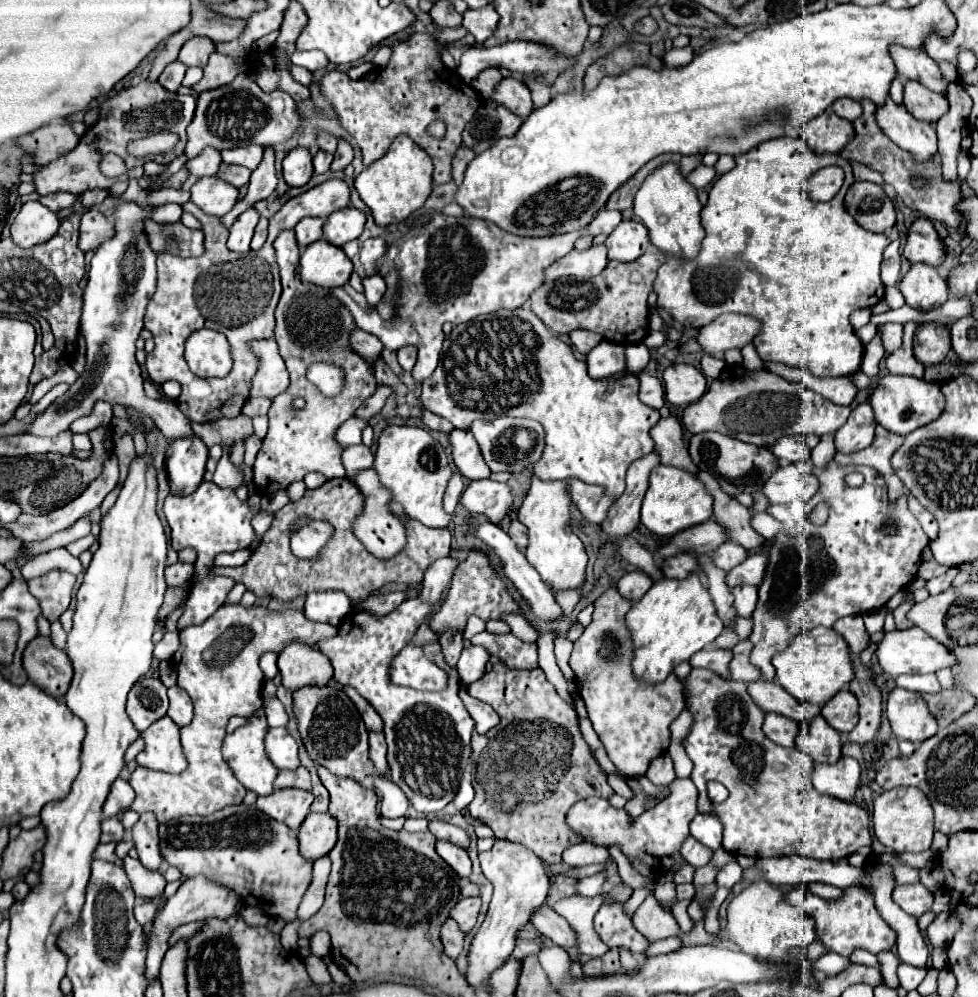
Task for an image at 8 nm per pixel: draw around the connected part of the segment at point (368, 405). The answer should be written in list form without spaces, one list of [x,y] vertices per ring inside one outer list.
[[[377,385],[375,393],[363,401],[363,405],[357,409],[355,415],[361,417],[361,419],[371,419],[373,415],[377,415],[377,413],[381,411],[381,407],[385,405],[385,401],[387,401],[387,397],[389,397],[391,393],[393,393],[391,387],[387,387],[387,385]]]

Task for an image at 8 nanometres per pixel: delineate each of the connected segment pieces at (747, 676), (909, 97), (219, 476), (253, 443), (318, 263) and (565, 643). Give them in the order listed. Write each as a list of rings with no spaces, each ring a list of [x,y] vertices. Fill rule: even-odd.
[[[739,641],[733,647],[733,661],[731,661],[731,679],[735,681],[743,681],[743,683],[751,683],[757,681],[761,677],[761,671],[757,671],[757,667],[749,661],[749,653],[753,649],[753,643],[747,641]]]
[[[913,81],[905,85],[903,103],[915,119],[927,123],[937,123],[949,111],[949,103],[943,95],[937,95],[927,87],[921,87],[921,83],[913,83]]]
[[[223,453],[223,459],[217,463],[217,471],[213,475],[213,481],[219,487],[231,487],[231,489],[243,485],[243,475],[235,465],[231,465],[227,453]]]
[[[255,435],[245,439],[245,463],[249,467],[253,467],[253,461],[255,461],[255,455],[257,455],[259,449],[261,449],[261,441]]]
[[[325,239],[307,245],[299,263],[301,279],[327,289],[343,287],[349,283],[353,273],[353,263],[345,251],[341,247],[333,247]]]
[[[555,637],[555,657],[557,657],[557,665],[559,665],[559,669],[563,671],[563,675],[567,679],[573,679],[575,677],[573,671],[571,671],[571,667],[569,667],[569,663],[567,663],[571,649],[573,649],[573,643],[567,637]]]

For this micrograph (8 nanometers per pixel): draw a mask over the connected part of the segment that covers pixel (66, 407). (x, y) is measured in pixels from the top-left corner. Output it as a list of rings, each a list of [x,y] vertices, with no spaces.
[[[123,201],[121,207],[113,213],[115,215],[115,237],[101,243],[101,247],[95,251],[93,259],[91,259],[91,269],[87,273],[87,285],[83,289],[83,307],[81,307],[81,333],[87,341],[87,353],[85,353],[85,371],[81,373],[81,377],[69,387],[69,391],[65,395],[61,395],[43,415],[35,417],[31,429],[27,429],[27,433],[35,433],[41,437],[53,437],[65,429],[69,429],[69,425],[83,417],[83,415],[91,415],[93,407],[97,401],[109,401],[109,403],[123,403],[129,409],[133,409],[139,415],[151,417],[153,423],[157,425],[157,429],[165,435],[167,441],[177,441],[181,437],[193,437],[193,429],[191,429],[191,421],[179,411],[175,401],[163,401],[163,399],[149,399],[145,397],[143,391],[143,377],[141,377],[141,367],[135,359],[135,341],[143,329],[143,317],[145,317],[145,309],[155,293],[155,253],[151,251],[145,233],[143,233],[143,219],[151,217],[153,209],[143,211],[141,207],[137,207],[131,201]]]

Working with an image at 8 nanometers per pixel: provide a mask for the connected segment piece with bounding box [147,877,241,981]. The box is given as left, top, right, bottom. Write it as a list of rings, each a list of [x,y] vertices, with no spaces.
[[[201,877],[189,879],[189,881],[185,879],[181,883],[181,887],[177,889],[177,893],[167,899],[167,903],[163,905],[161,911],[157,911],[157,915],[151,923],[149,953],[147,953],[147,979],[151,981],[151,979],[159,977],[159,967],[161,967],[163,955],[169,949],[167,941],[179,925],[185,925],[185,923],[191,923],[191,921],[197,921],[197,919],[211,919],[211,917],[227,919],[227,917],[231,917],[239,911],[239,903],[241,903],[241,899],[233,891],[225,891],[225,887],[221,887],[217,883],[209,883],[207,879],[201,879]]]

